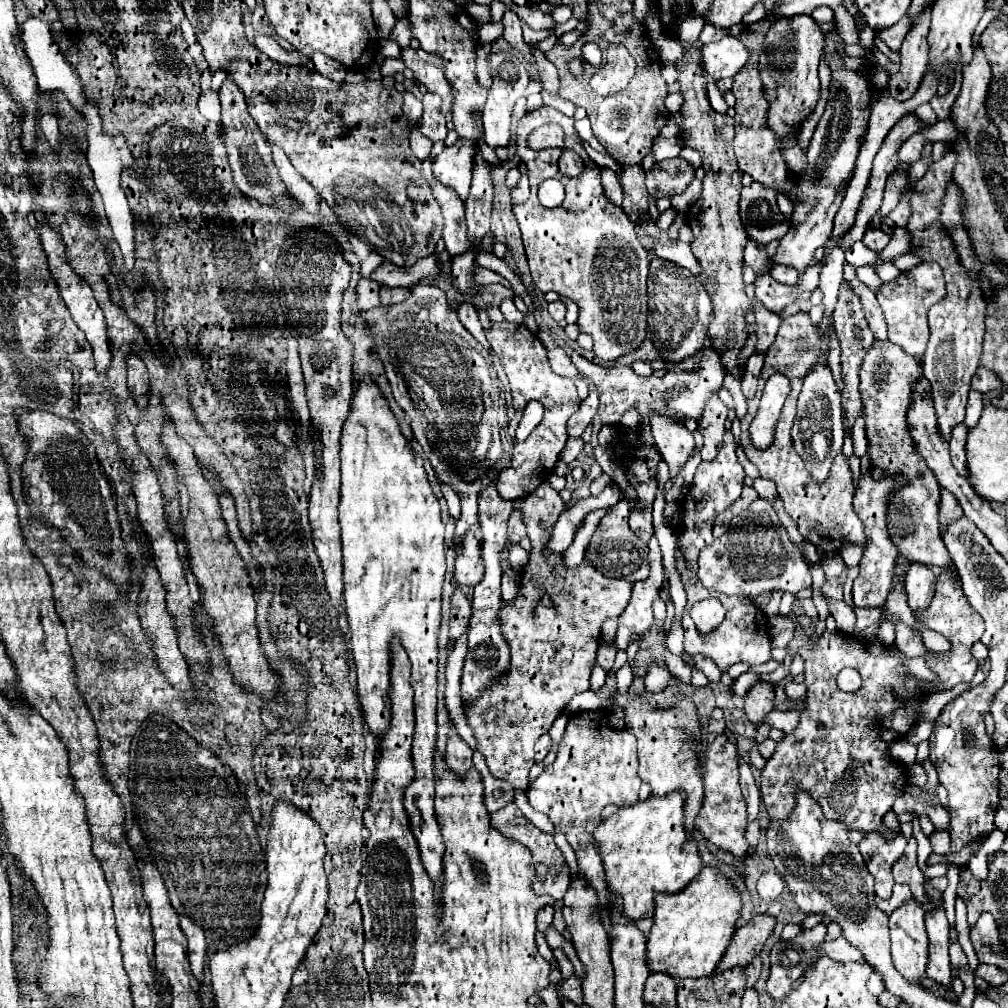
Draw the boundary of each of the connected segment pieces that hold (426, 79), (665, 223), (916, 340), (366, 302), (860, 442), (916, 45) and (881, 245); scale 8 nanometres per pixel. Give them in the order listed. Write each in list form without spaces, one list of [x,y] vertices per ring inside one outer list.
[[[402,48],[402,60],[406,64],[406,68],[410,68],[414,72],[414,76],[430,90],[436,92],[444,98],[444,106],[442,106],[442,114],[448,112],[450,108],[450,84],[442,72],[442,62],[424,52],[424,50],[414,50],[414,48]]]
[[[670,208],[666,212],[662,213],[658,219],[657,224],[664,230],[668,230],[671,225],[675,222],[677,217],[679,218],[679,221],[683,219],[682,216],[680,216],[673,208]]]
[[[922,262],[912,270],[902,272],[898,278],[884,282],[876,298],[886,318],[888,338],[902,346],[906,354],[922,358],[928,342],[928,308],[944,298],[944,276],[940,266],[936,262]]]
[[[360,280],[360,284],[356,286],[356,302],[358,302],[358,308],[360,310],[370,310],[370,308],[380,306],[378,290],[380,290],[378,284],[366,284],[366,280]]]
[[[860,416],[852,428],[852,442],[854,442],[854,456],[862,458],[866,454],[866,434],[864,434],[864,418]]]
[[[928,12],[920,16],[920,22],[906,34],[900,48],[900,68],[890,80],[890,96],[898,102],[910,100],[920,86],[926,62],[928,62]]]
[[[880,222],[880,228],[866,228],[866,234],[864,234],[864,238],[862,238],[862,242],[870,248],[870,250],[874,250],[874,252],[882,252],[886,246],[888,246],[888,242],[890,242],[890,238],[892,238],[892,234],[886,234],[886,232],[880,232],[882,228],[886,228],[886,224],[882,224]]]

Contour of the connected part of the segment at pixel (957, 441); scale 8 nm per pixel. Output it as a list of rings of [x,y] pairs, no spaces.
[[[964,422],[964,424],[958,424],[958,428],[952,430],[952,436],[950,436],[950,456],[952,456],[952,464],[958,468],[958,472],[962,476],[966,476],[966,452],[964,452],[966,434],[968,434],[968,426]]]

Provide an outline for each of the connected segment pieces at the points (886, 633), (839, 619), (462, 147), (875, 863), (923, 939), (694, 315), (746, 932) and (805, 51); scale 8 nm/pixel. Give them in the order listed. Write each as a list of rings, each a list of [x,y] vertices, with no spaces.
[[[884,622],[882,628],[878,630],[878,640],[884,644],[884,646],[892,646],[894,644],[894,626],[890,622]]]
[[[826,598],[826,602],[828,602],[830,616],[834,616],[834,620],[836,620],[836,624],[838,624],[838,630],[840,630],[842,634],[852,634],[852,628],[854,628],[854,622],[856,622],[854,610],[848,608],[844,602],[838,602],[838,600]]]
[[[456,140],[434,160],[434,176],[458,192],[462,200],[468,198],[470,180],[472,180],[472,162],[476,148],[468,140]]]
[[[870,832],[862,838],[858,846],[868,872],[876,880],[876,894],[880,894],[880,898],[884,900],[892,896],[892,886],[894,886],[892,864],[904,852],[904,846],[906,838],[900,832],[896,834],[894,840],[886,840],[884,836],[880,836],[880,832]]]
[[[910,898],[890,914],[894,968],[910,984],[920,984],[928,964],[928,936],[924,932],[924,912]]]
[[[654,256],[648,272],[648,334],[668,370],[702,352],[710,314],[712,302],[698,278],[676,264]]]
[[[758,914],[746,926],[738,928],[732,934],[732,940],[728,944],[728,952],[724,952],[724,960],[720,960],[720,964],[716,966],[718,970],[714,974],[726,972],[728,968],[734,968],[734,966],[746,968],[748,964],[752,964],[752,960],[760,954],[764,942],[772,934],[774,926],[776,926],[774,916]]]
[[[798,14],[788,20],[780,18],[774,22],[766,34],[766,48],[760,54],[758,70],[764,72],[780,72],[784,74],[786,88],[764,88],[768,92],[770,108],[768,108],[768,124],[772,124],[772,132],[782,140],[788,134],[798,134],[802,122],[814,114],[814,108],[820,98],[820,78],[818,64],[822,58],[822,30],[808,14]]]

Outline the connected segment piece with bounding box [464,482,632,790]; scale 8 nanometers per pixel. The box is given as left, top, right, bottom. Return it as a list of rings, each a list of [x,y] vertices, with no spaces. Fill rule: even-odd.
[[[550,482],[540,484],[532,494],[524,498],[522,520],[528,526],[528,538],[532,540],[532,556],[524,568],[528,572],[524,572],[520,580],[518,598],[512,604],[502,604],[502,610],[500,610],[502,634],[506,636],[510,652],[512,652],[512,666],[508,674],[500,676],[492,686],[488,686],[482,692],[482,698],[464,706],[468,724],[472,726],[474,736],[478,740],[478,750],[484,754],[490,772],[496,778],[510,782],[516,790],[528,788],[528,782],[530,782],[528,774],[530,774],[530,768],[534,766],[534,742],[544,732],[550,730],[552,722],[564,712],[572,696],[590,690],[590,670],[596,660],[602,624],[606,618],[618,618],[628,606],[628,598],[632,594],[630,582],[606,578],[588,562],[588,558],[584,558],[584,562],[578,568],[568,568],[564,564],[562,554],[552,554],[548,558],[540,556],[538,548],[542,542],[548,540],[564,508],[566,508],[566,502],[550,486]]]

